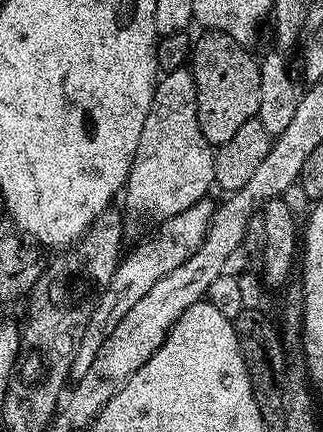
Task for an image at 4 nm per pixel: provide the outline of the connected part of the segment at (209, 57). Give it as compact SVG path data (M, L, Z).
M210 31L202 40L197 40L192 51L192 70L198 89L198 120L200 131L212 145L227 143L244 121L255 118L260 105L260 77L259 60L250 56L245 46L238 43L232 37L228 37L223 31Z

